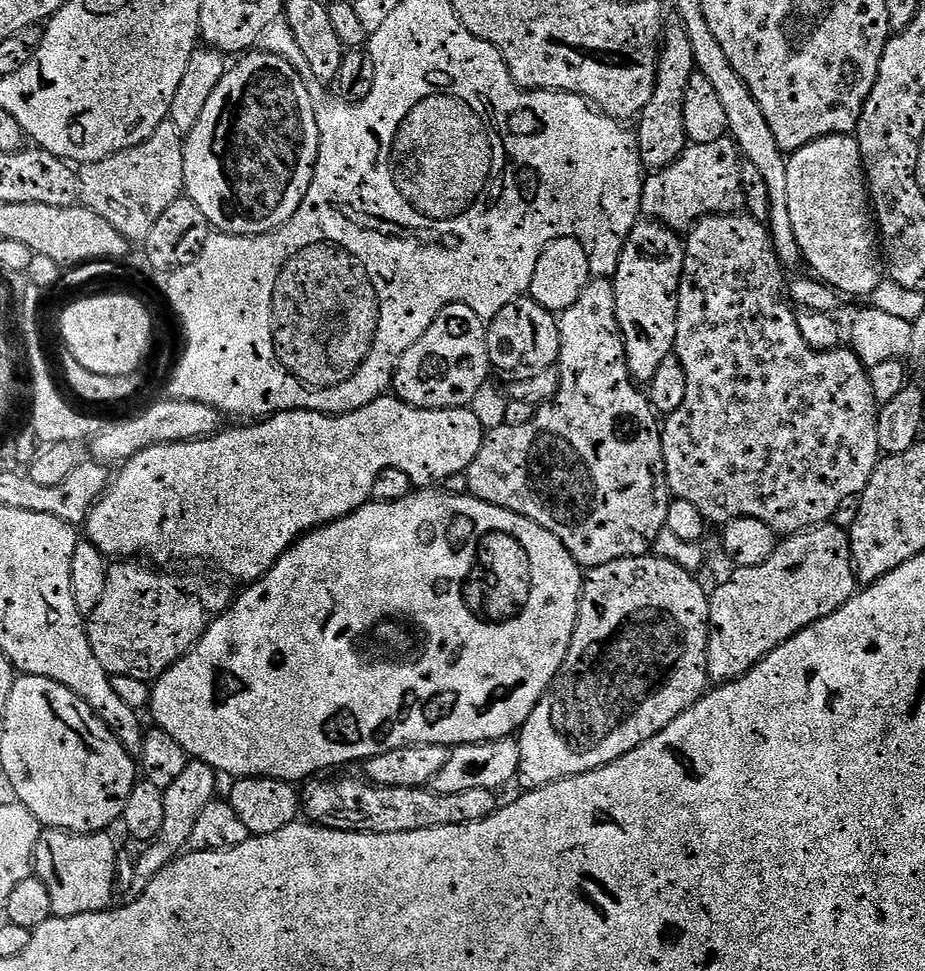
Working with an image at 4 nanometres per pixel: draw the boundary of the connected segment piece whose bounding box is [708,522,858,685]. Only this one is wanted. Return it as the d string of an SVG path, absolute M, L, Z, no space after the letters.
M836 522L820 524L789 535L776 545L774 554L762 566L736 568L728 581L720 582L710 596L708 619L708 678L717 685L727 684L746 675L758 661L769 656L778 646L794 638L803 628L826 618L851 600L858 591L856 569L852 566L850 538Z

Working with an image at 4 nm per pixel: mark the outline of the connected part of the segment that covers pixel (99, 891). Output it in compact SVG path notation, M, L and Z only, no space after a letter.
M49 828L48 838L50 838L50 848L56 850L56 866L60 872L60 888L56 888L56 905L52 907L53 916L77 916L78 914L90 914L91 912L103 912L113 903L112 895L116 892L116 844L111 840L108 832L91 832L85 836L79 836L77 832L61 832L59 828Z

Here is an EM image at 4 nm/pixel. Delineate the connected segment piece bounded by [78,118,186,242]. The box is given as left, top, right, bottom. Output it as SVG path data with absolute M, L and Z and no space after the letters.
M172 119L164 120L138 146L130 146L130 150L122 150L110 158L102 158L102 162L83 165L79 169L80 200L85 208L101 215L107 222L110 222L114 230L125 236L131 242L142 242L146 234L162 218L162 213L171 206L174 201L185 195L184 191L184 142L185 133L174 126Z

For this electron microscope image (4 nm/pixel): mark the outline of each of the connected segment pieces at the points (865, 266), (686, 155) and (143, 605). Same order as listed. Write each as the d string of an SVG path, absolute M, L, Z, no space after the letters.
M855 135L823 136L821 140L810 142L791 153L786 179L786 190L790 194L790 222L794 222L794 235L798 238L803 263L808 263L819 279L845 297L871 297L882 279L882 245L878 239L868 181L864 178L864 163Z
M731 138L692 144L670 166L653 171L645 179L640 195L640 211L649 221L659 221L675 230L691 229L708 215L743 213L745 202L741 165L740 149Z
M116 562L109 567L106 590L102 602L87 617L88 641L94 650L94 658L112 676L125 676L155 682L167 668L174 666L202 638L212 621L229 607L230 596L216 588L200 588L191 592L180 585L176 576L163 576L150 568L143 568L138 562Z

